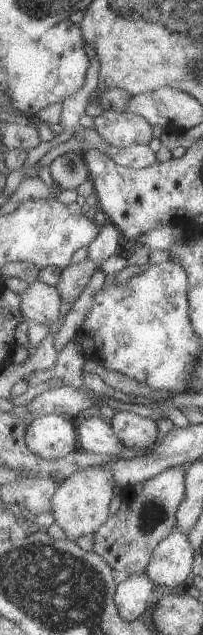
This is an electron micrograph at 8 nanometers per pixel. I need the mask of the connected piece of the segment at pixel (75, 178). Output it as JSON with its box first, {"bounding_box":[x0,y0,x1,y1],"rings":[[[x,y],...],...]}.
{"bounding_box":[50,153,90,189],"rings":[[[63,153],[50,164],[53,178],[61,189],[79,188],[90,176],[85,153]]]}

